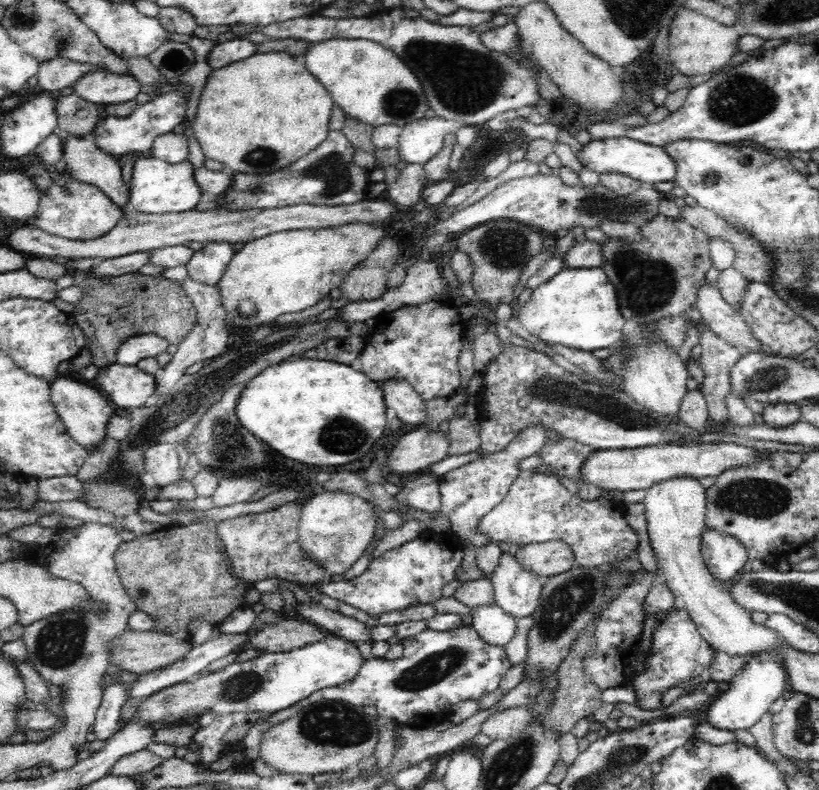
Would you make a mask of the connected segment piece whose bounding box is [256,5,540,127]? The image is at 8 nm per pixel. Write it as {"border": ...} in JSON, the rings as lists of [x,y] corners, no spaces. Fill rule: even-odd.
{"border":[[[401,5],[392,9],[381,9],[366,18],[344,16],[342,18],[325,18],[317,14],[293,20],[275,21],[273,24],[256,27],[256,29],[266,35],[266,39],[272,40],[292,38],[318,43],[322,40],[362,39],[377,42],[397,54],[400,60],[404,61],[418,75],[427,103],[430,104],[435,116],[452,119],[458,123],[458,126],[463,127],[482,126],[487,120],[494,118],[496,114],[513,114],[517,108],[526,106],[534,108],[540,100],[539,88],[535,84],[534,70],[526,70],[526,67],[518,66],[518,63],[514,62],[514,59],[510,59],[508,55],[498,54],[498,51],[492,51],[482,43],[481,35],[483,33],[509,23],[515,23],[515,16],[500,14],[494,16],[491,22],[474,26],[474,28],[442,26],[440,23],[424,20],[420,11]]]}

